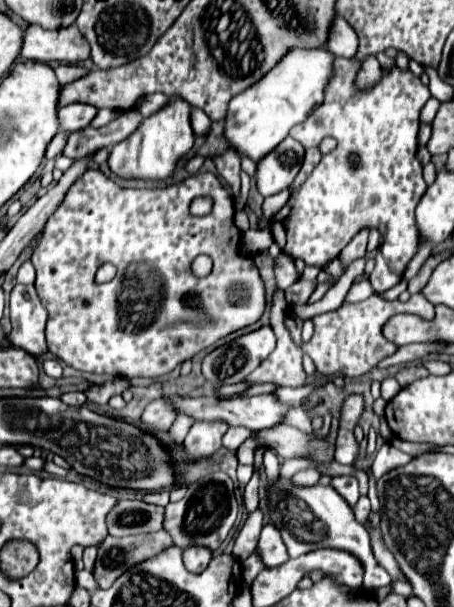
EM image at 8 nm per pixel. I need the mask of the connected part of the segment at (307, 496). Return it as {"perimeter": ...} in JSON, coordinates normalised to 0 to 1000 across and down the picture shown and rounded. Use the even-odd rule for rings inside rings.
{"perimeter":[[[612,786],[612,792],[586,799],[586,819],[590,819],[590,842],[586,842],[590,858],[617,875],[639,918],[661,918],[670,911],[683,911],[709,901],[753,904],[784,914],[797,924],[806,941],[802,970],[828,974],[863,960],[850,937],[837,934],[819,914],[815,881],[806,868],[784,858],[775,835],[727,799],[700,796],[687,802],[656,802],[656,799],[643,799],[634,789]]]}

